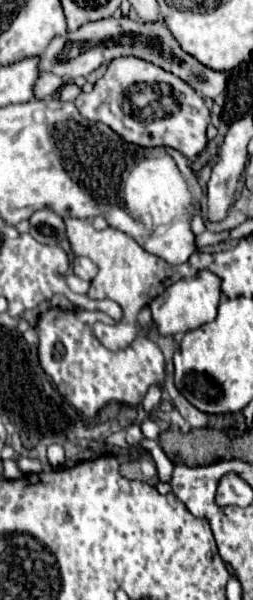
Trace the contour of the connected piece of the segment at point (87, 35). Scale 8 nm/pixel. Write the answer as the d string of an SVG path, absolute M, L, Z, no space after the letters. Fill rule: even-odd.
M105 18L105 20L83 24L77 32L67 32L65 36L57 36L55 40L51 40L47 50L39 56L41 76L37 78L37 84L33 86L33 98L41 100L45 96L51 96L57 90L61 90L65 84L75 80L77 76L89 76L103 62L111 62L113 58L119 58L119 56L137 56L137 58L149 60L161 66L163 70L179 76L203 98L217 98L219 94L225 92L225 86L227 86L227 74L213 72L207 66L199 64L189 54L185 54L163 22L145 24L131 18Z

